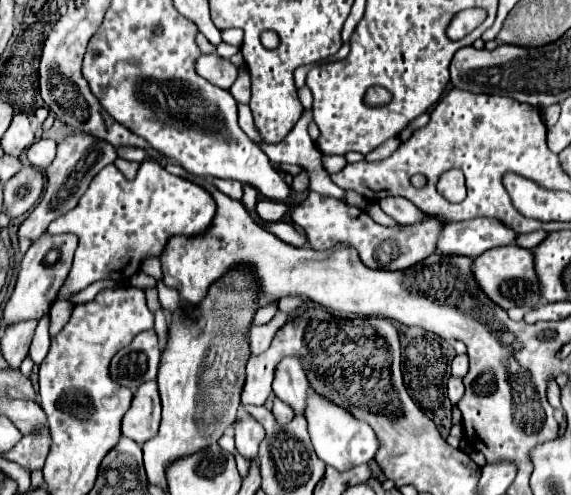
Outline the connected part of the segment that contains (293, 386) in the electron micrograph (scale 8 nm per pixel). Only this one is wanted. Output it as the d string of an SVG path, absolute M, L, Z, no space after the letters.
M283 357L275 369L273 393L285 403L289 403L295 413L303 413L307 389L309 389L309 381L305 377L301 361L295 357Z

